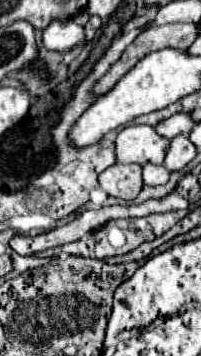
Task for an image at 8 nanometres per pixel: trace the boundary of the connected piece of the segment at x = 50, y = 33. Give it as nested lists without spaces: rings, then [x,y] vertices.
[[[54,19],[42,31],[42,43],[50,51],[66,51],[82,41],[84,41],[84,27],[80,27],[72,19],[64,19],[64,21]]]

